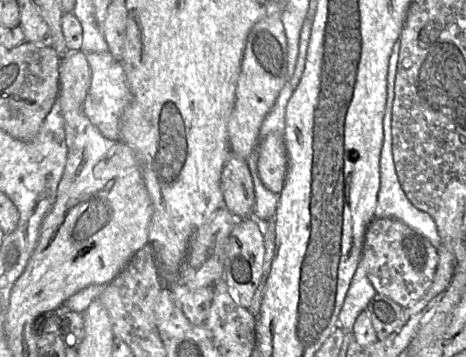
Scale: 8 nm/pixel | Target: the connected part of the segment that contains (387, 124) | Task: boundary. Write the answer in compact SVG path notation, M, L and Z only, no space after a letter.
M400 40L393 45L389 57L387 72L387 94L385 112L383 117L383 143L380 154L380 186L377 195L377 204L374 212L374 218L394 218L400 220L410 228L426 237L432 245L438 249L441 243L440 235L433 218L427 213L416 208L407 198L399 182L393 159L392 151L392 107L394 101L394 88L398 63L398 54L400 50Z

